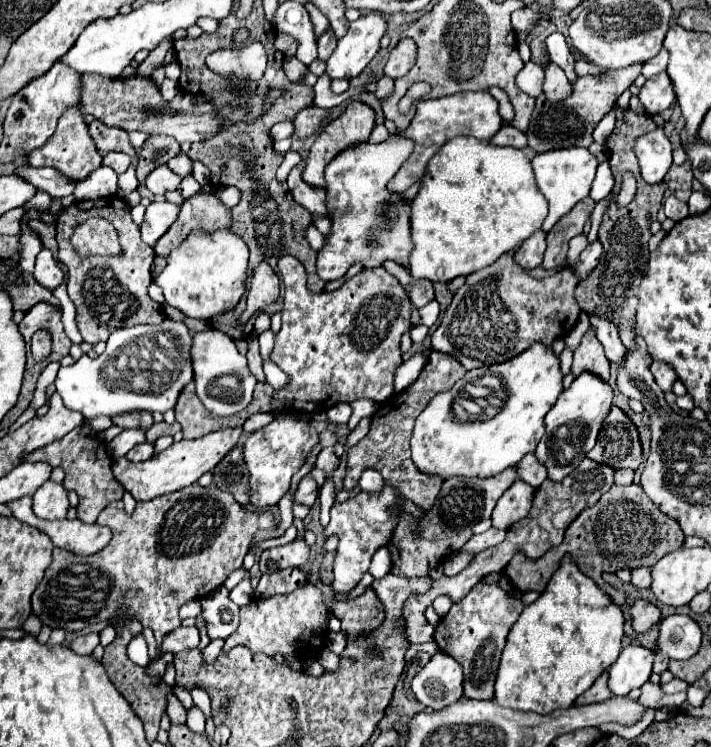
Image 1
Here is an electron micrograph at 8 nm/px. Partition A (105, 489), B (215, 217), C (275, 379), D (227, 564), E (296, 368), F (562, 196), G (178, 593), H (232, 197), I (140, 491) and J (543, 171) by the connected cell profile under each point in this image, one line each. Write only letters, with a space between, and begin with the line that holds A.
A
B
C
D G
E
F J
H
I

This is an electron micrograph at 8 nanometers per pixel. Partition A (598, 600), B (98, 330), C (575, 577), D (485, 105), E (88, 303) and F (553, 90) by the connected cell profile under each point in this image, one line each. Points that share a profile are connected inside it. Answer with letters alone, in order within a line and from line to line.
A C
B E
D
F

